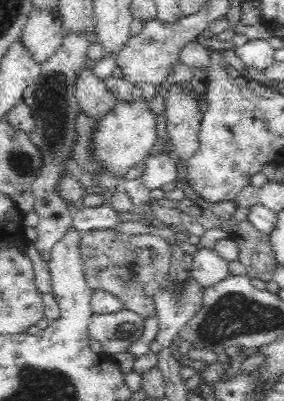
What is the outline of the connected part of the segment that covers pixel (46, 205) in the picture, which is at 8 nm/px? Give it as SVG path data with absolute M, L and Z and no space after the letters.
M72 34L66 36L59 47L59 50L51 57L47 58L40 64L40 76L34 82L31 82L27 89L24 89L22 95L22 102L29 107L31 115L35 120L35 127L28 136L31 138L32 145L39 150L41 165L39 173L31 185L30 191L35 197L34 211L38 214L40 220L36 226L38 237L33 241L34 247L40 254L41 259L45 261L50 260L51 248L65 235L67 229L72 225L74 213L67 208L67 201L62 197L61 191L58 190L62 183L62 178L67 175L65 171L65 164L69 159L74 157L74 145L78 141L78 130L75 125L78 123L78 114L80 111L79 102L76 100L75 85L78 81L78 76L81 75L83 69L87 68L91 59L87 57L88 47L91 45L87 36L79 36L79 34Z

